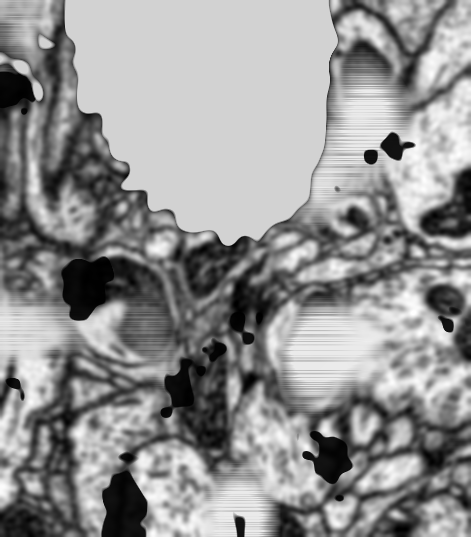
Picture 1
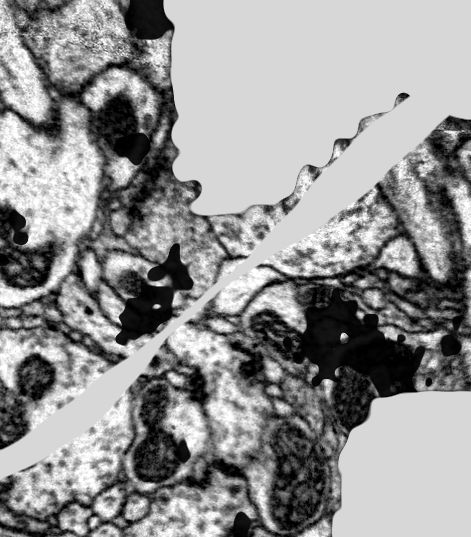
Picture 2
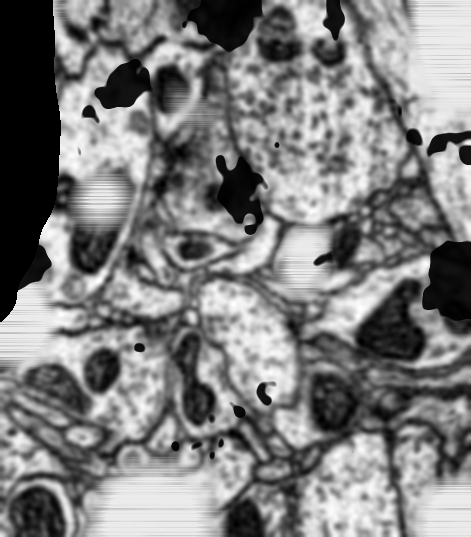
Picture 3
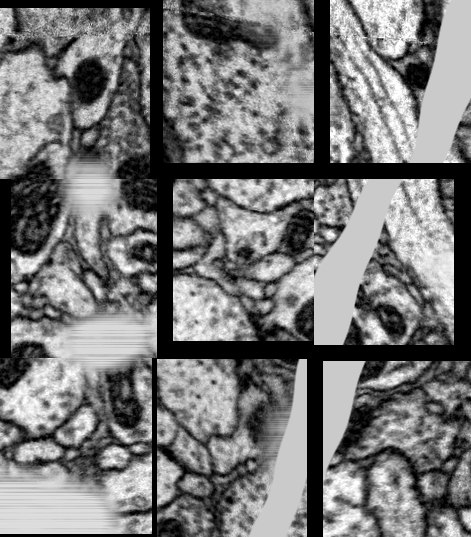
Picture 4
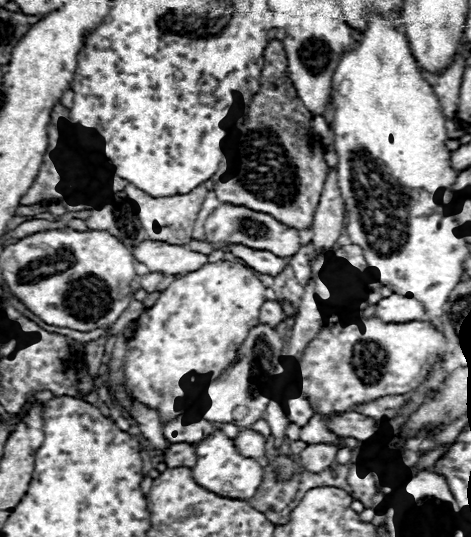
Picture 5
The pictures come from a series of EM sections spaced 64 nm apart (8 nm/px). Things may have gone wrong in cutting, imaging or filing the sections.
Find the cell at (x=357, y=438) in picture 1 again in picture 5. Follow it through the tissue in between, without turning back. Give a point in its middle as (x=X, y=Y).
(x=299, y=410)

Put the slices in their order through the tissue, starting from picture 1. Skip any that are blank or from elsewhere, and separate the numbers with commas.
1, 2, 3, 4, 5

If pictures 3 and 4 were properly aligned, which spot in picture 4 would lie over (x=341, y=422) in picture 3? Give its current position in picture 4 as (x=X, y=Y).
(x=263, y=445)

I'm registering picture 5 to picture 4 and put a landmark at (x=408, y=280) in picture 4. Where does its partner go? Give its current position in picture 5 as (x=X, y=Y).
(x=4, y=235)

